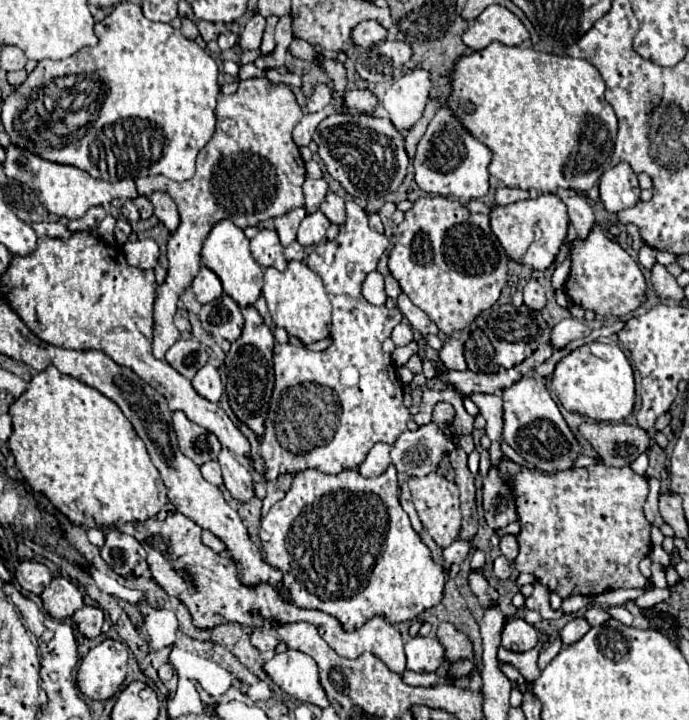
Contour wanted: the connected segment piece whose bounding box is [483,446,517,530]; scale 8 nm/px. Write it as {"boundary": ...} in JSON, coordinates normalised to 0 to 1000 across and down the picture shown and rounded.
{"boundary":[[[713,619],[710,631],[713,631],[713,650],[701,669],[701,708],[704,708],[707,728],[716,736],[724,736],[747,725],[750,711],[745,700],[745,686],[739,683],[739,675],[724,664],[724,656],[721,656],[721,644],[730,636],[730,628]]]}

